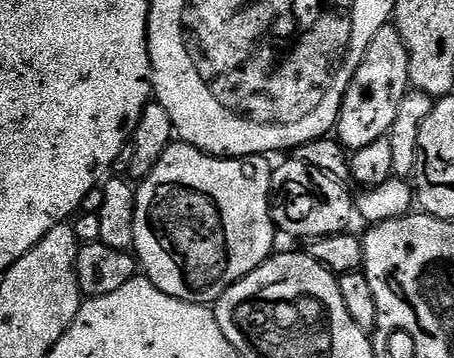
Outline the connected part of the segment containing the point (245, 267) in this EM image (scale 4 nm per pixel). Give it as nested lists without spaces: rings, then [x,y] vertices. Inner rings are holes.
[[[184,143],[171,144],[167,147],[167,151],[163,151],[163,159],[159,159],[159,163],[155,163],[155,167],[149,172],[148,177],[144,178],[136,186],[137,202],[135,203],[135,239],[133,240],[133,249],[144,276],[148,277],[151,284],[159,287],[159,291],[163,291],[175,299],[183,299],[196,305],[212,306],[236,281],[243,279],[251,271],[255,271],[271,256],[275,249],[273,240],[279,237],[279,233],[274,226],[271,212],[274,166],[272,164],[269,165],[269,161],[270,158],[265,155],[260,157],[242,157],[240,159],[235,157],[213,157],[210,153],[204,153],[193,145]]]

